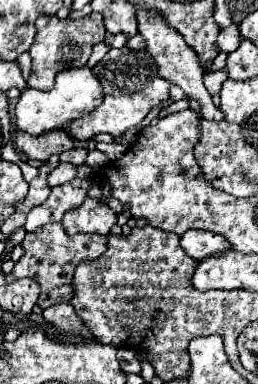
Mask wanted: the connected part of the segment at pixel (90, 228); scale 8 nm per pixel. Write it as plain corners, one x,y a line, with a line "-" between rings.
86,199
86,203
80,205
80,211
68,211
64,215
62,225
68,235
76,233
100,233
108,235
112,225
116,225
116,213
98,199

